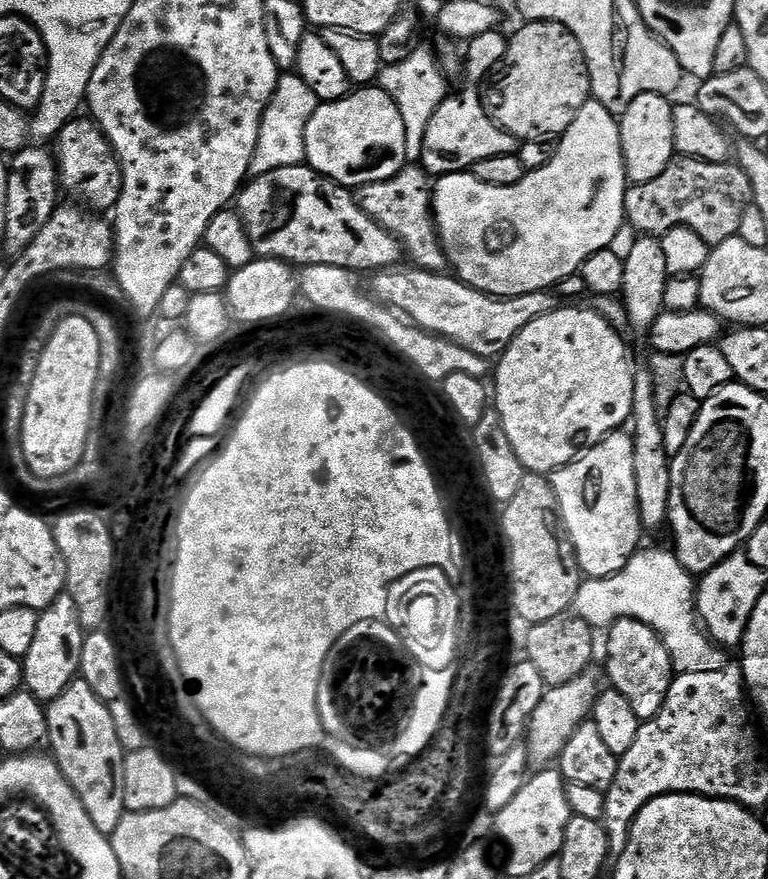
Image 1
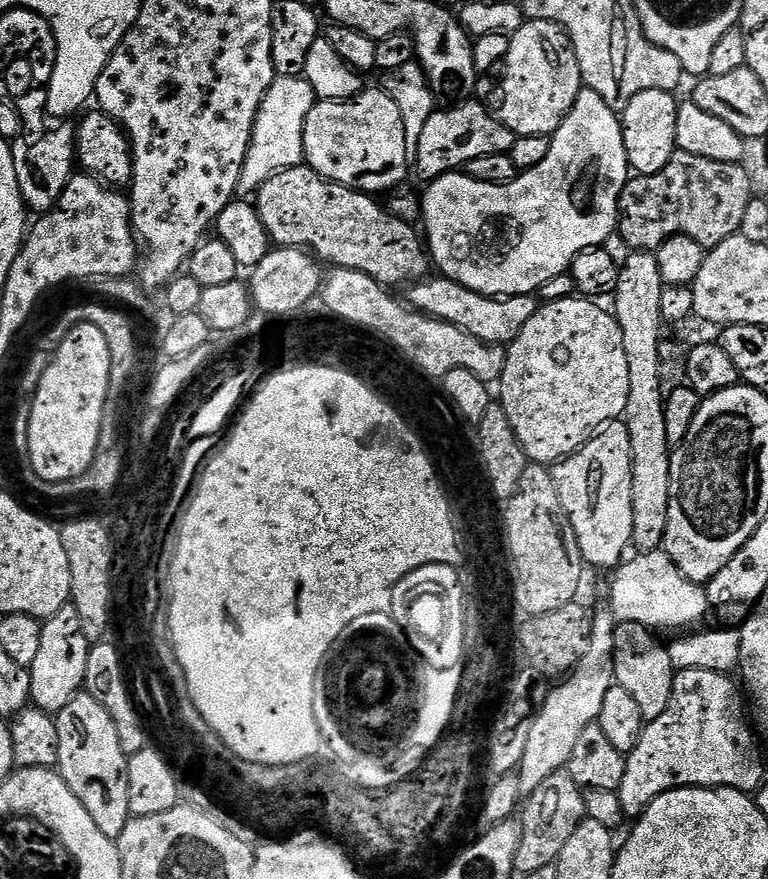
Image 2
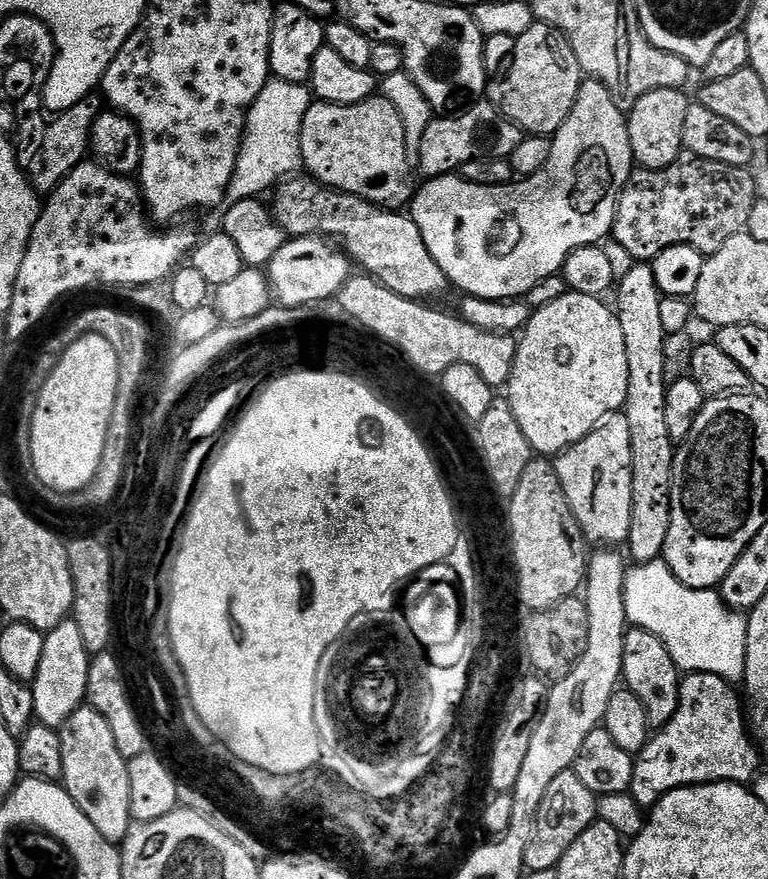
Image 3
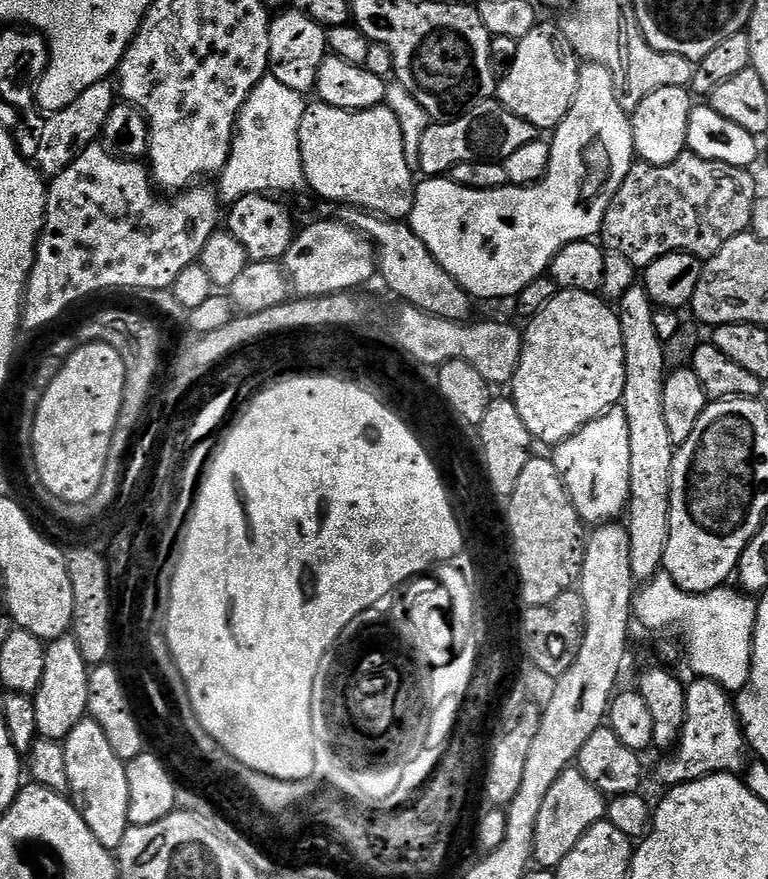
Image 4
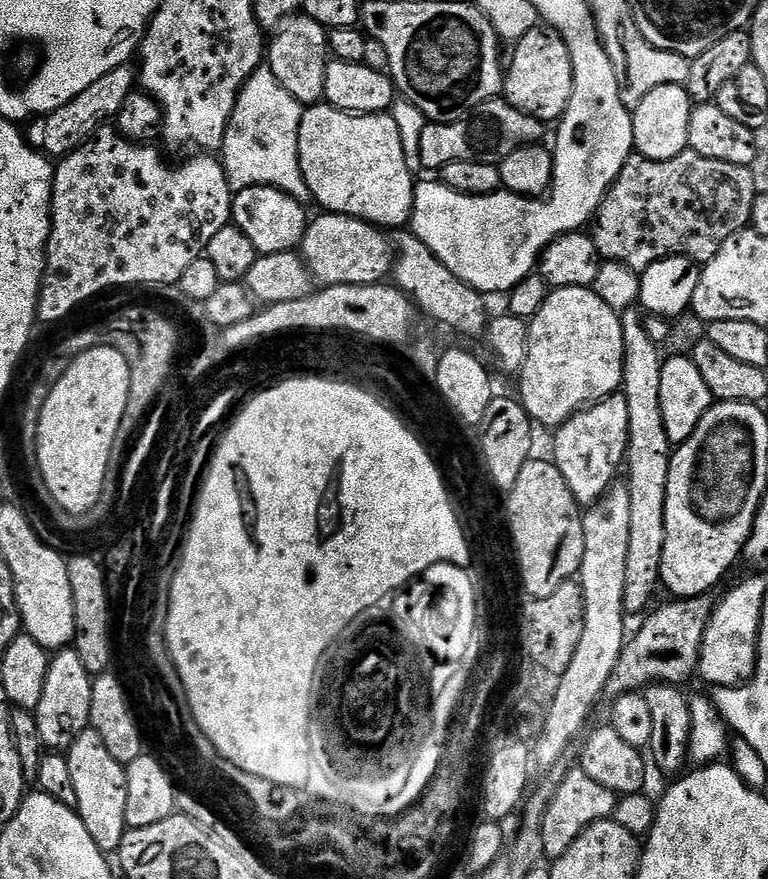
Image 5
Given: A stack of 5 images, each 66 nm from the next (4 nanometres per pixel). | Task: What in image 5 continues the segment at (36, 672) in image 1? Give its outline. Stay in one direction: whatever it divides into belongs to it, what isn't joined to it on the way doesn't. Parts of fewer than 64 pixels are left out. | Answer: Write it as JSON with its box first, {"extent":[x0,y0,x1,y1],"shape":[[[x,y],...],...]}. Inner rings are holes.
{"extent":[35,647,94,750],"shape":[[[75,647],[61,648],[49,659],[42,702],[35,708],[40,741],[48,750],[66,750],[90,724],[90,694],[94,676],[82,666]]]}

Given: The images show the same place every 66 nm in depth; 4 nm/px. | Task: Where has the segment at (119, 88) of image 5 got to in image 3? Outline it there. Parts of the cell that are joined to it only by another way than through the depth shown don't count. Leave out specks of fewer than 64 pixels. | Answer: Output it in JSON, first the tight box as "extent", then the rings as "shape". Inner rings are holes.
{"extent":[26,93,104,195],"shape":[[[85,93],[78,103],[47,123],[41,148],[26,162],[26,175],[32,188],[39,195],[51,195],[52,191],[68,176],[70,170],[83,163],[91,145],[92,126],[103,108],[104,102],[99,93]]]}

